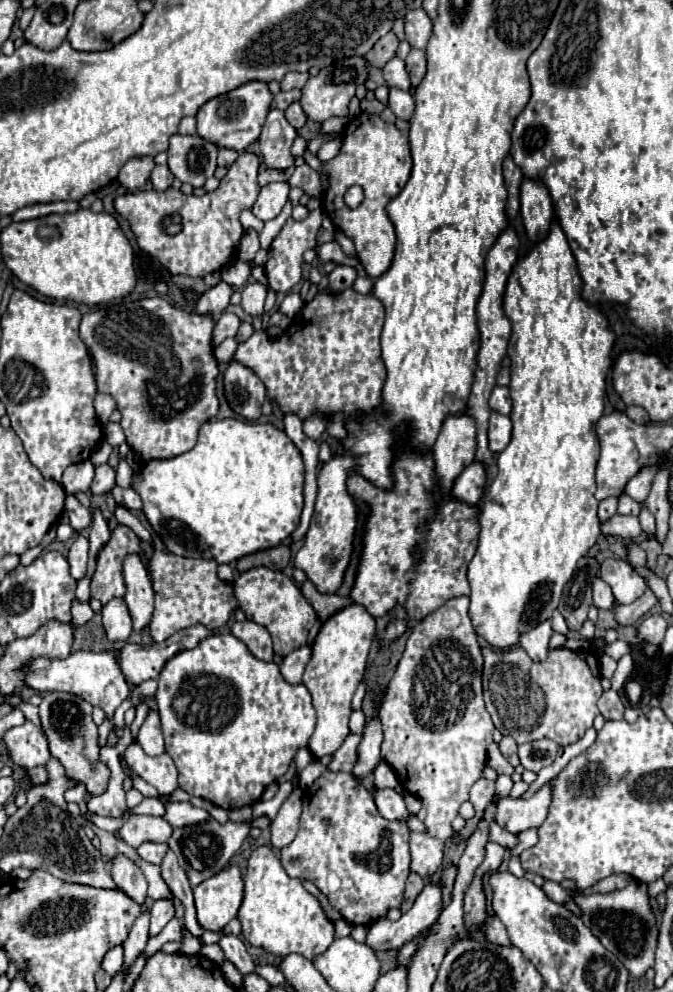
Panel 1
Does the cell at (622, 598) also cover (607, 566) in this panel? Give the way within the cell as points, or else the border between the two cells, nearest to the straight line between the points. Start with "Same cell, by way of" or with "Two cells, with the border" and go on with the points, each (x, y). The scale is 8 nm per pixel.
Same cell, by way of (621, 584)

